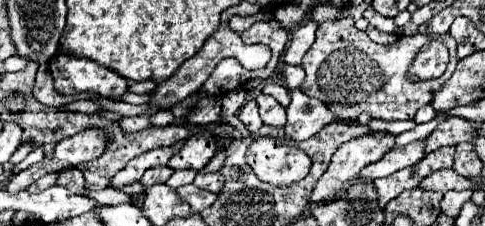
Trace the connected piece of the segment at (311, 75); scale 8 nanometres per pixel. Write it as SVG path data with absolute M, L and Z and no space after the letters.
M341 17L335 21L325 21L317 29L317 39L313 47L303 57L303 69L305 79L301 83L301 91L309 97L315 97L323 101L335 115L343 119L355 119L361 113L369 113L373 119L413 119L417 109L431 103L433 95L441 89L441 85L453 75L457 65L457 41L443 33L439 39L447 43L449 47L449 69L439 77L425 83L413 83L407 77L407 69L417 55L417 51L431 41L431 35L411 35L411 37L399 37L393 45L377 45L373 43L367 33L357 31L353 17Z

